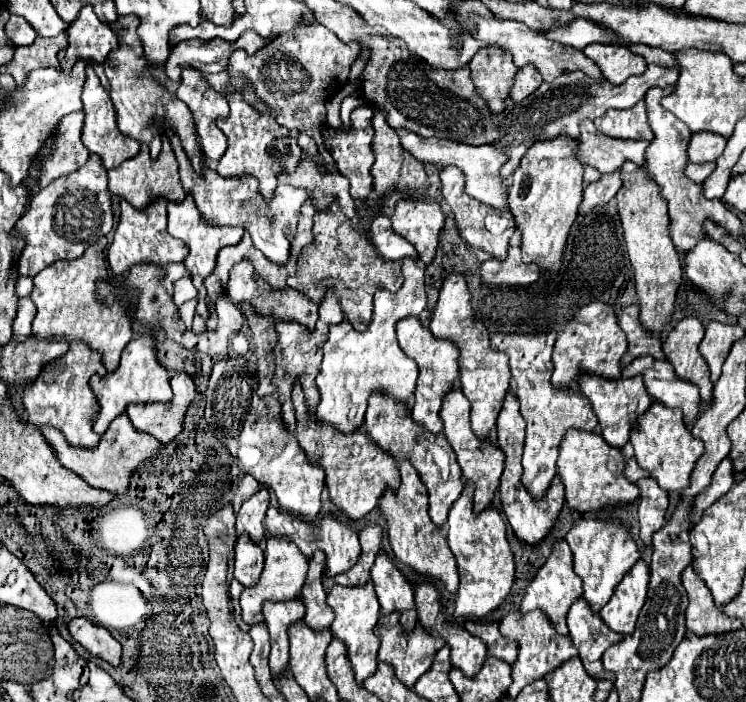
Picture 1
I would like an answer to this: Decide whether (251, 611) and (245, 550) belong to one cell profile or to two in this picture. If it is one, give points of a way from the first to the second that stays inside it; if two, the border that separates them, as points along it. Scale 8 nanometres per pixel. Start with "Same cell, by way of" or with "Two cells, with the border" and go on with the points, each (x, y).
Two cells, with the border (245, 587), (254, 586), (254, 584), (256, 584), (256, 582), (258, 582), (258, 580), (260, 579), (260, 574), (262, 573), (265, 562), (264, 544)

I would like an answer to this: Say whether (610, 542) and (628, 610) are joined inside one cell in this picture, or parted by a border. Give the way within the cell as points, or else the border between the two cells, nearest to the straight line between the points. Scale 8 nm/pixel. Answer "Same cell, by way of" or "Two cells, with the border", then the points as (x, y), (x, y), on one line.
Two cells, with the border (599, 612), (610, 601), (614, 588), (616, 588), (622, 581), (622, 578), (641, 557)

